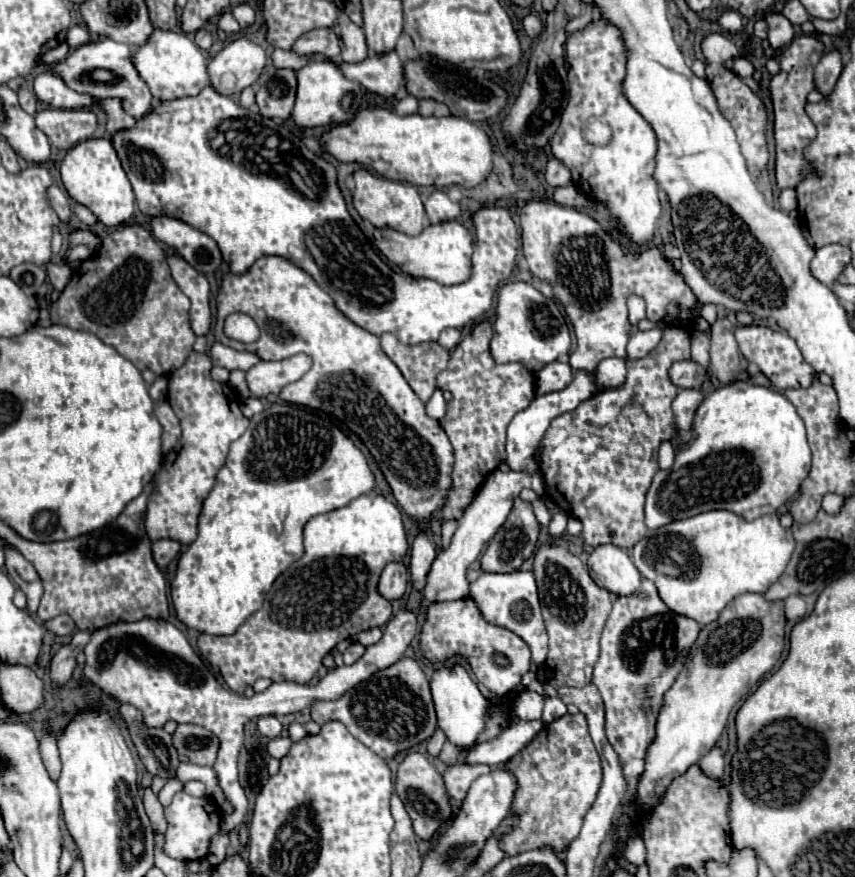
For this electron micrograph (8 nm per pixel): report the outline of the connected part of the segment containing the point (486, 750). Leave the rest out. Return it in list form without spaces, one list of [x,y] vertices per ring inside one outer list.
[[[514,718],[506,730],[502,730],[496,738],[486,740],[478,744],[466,760],[470,764],[488,764],[488,766],[502,766],[512,756],[516,756],[540,730],[542,722],[526,722],[520,718]]]

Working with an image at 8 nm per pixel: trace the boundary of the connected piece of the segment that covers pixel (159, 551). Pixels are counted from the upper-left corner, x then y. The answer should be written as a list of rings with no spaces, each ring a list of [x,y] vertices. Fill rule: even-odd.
[[[164,538],[164,540],[156,540],[152,544],[152,550],[154,550],[154,560],[158,562],[158,566],[164,570],[180,552],[182,544],[178,540],[170,540],[170,538]]]

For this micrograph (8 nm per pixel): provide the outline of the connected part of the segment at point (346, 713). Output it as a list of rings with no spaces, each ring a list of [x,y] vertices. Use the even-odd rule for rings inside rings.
[[[402,658],[390,668],[376,672],[374,678],[354,686],[338,700],[314,702],[310,708],[310,718],[318,724],[332,720],[342,722],[356,740],[384,760],[394,760],[400,752],[428,742],[436,730],[436,712],[430,686],[422,668],[412,658]]]

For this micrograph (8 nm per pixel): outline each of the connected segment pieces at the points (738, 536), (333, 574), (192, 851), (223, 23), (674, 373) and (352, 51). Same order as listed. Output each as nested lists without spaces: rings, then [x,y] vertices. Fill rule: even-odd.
[[[710,510],[652,530],[646,538],[642,538],[634,546],[632,560],[644,578],[654,580],[662,602],[670,610],[696,620],[700,626],[706,626],[718,620],[720,612],[736,596],[746,592],[766,592],[770,584],[774,584],[782,576],[786,564],[790,562],[792,550],[794,550],[792,532],[780,524],[776,514],[746,520],[730,510]]]
[[[366,494],[350,502],[342,510],[332,510],[310,518],[304,526],[304,556],[296,560],[284,574],[280,574],[266,594],[262,610],[254,612],[232,636],[198,636],[200,654],[214,666],[218,666],[224,682],[230,690],[244,694],[258,678],[270,678],[274,682],[308,684],[318,672],[322,658],[346,638],[374,626],[384,626],[392,618],[392,604],[386,602],[376,586],[386,564],[402,562],[408,552],[408,538],[402,522],[402,512],[396,504],[380,494]]]
[[[178,792],[172,798],[172,804],[164,808],[164,814],[168,820],[168,830],[164,836],[164,852],[180,861],[204,858],[208,854],[210,838],[220,828],[218,808],[212,802],[206,802],[206,798],[194,798],[186,792]]]
[[[228,10],[228,12],[224,12],[224,14],[220,16],[218,26],[220,26],[224,32],[238,32],[238,30],[240,30],[240,24],[236,22],[236,18],[232,16],[232,12],[230,12],[230,10]]]
[[[692,360],[676,362],[670,368],[670,380],[680,388],[696,388],[698,390],[698,388],[702,388],[702,384],[706,380],[706,368]]]
[[[344,12],[338,14],[338,20],[334,22],[334,32],[342,40],[342,58],[348,64],[356,64],[368,58],[368,46],[364,40],[362,28],[358,28]]]

